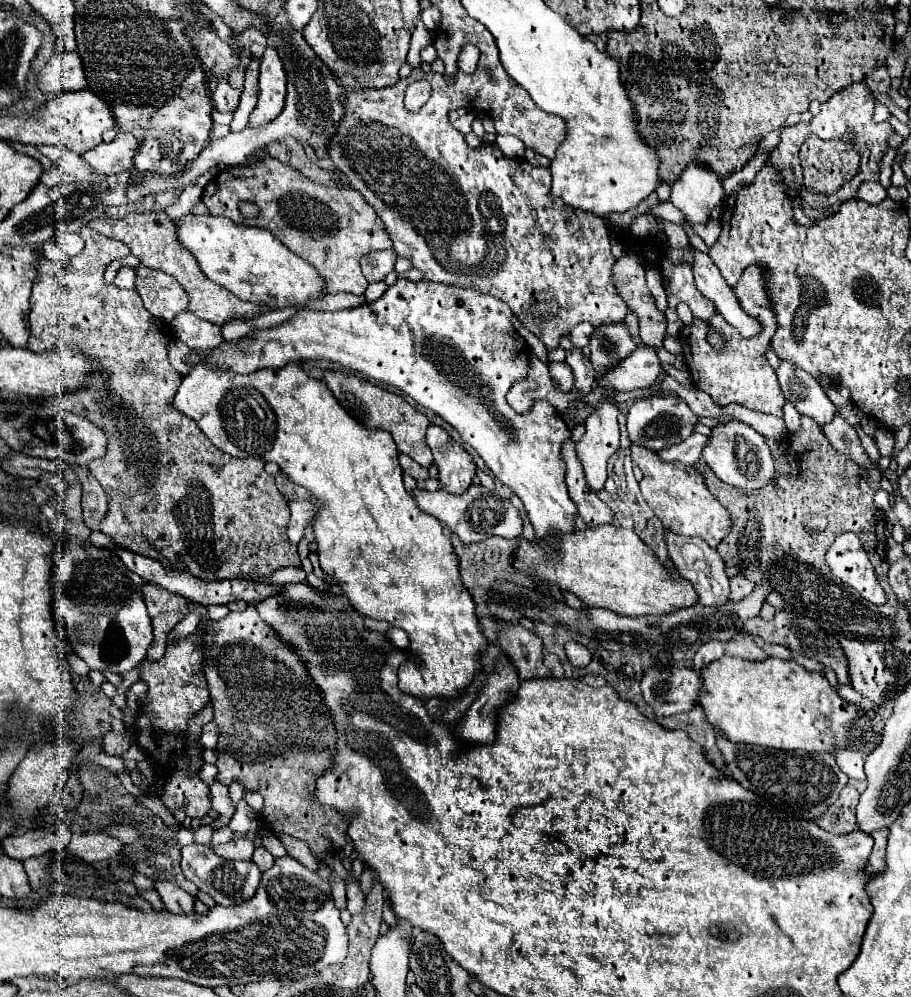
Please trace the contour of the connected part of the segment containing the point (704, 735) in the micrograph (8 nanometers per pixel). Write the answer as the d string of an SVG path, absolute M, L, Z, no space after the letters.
M692 708L690 712L682 712L682 714L672 714L668 718L664 716L656 716L656 720L664 726L664 728L680 728L680 730L686 730L688 736L692 740L696 740L698 744L704 746L704 752L706 756L710 758L710 762L716 764L718 770L726 770L726 764L724 764L724 758L720 754L720 750L716 748L716 732L714 728L710 726L710 722L706 722L706 714L702 708Z

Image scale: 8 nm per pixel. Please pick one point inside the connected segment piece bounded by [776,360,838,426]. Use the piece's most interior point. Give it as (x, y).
(801, 389)

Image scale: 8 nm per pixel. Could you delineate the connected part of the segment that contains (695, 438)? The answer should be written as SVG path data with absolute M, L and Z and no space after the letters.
M694 432L694 434L692 434L690 438L686 438L684 442L660 450L658 456L660 456L664 462L676 462L676 460L678 460L678 462L684 462L686 466L692 466L692 464L698 462L698 458L700 458L702 448L706 446L706 442L708 442L708 436Z

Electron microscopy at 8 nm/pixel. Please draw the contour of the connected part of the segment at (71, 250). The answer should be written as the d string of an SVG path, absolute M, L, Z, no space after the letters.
M64 232L58 236L58 246L68 254L68 256L78 256L84 248L84 242L80 238L80 234L76 232Z

